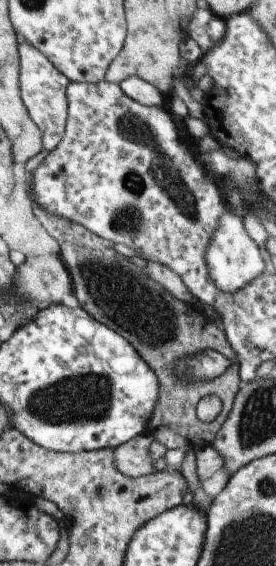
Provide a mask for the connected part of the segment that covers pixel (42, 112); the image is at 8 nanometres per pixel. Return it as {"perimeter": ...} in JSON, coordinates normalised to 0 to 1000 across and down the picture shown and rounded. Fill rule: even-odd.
{"perimeter":[[[65,67],[69,163],[109,210],[149,231],[152,265],[188,265],[236,235],[243,212],[239,152],[250,140],[225,133],[98,69]]]}

